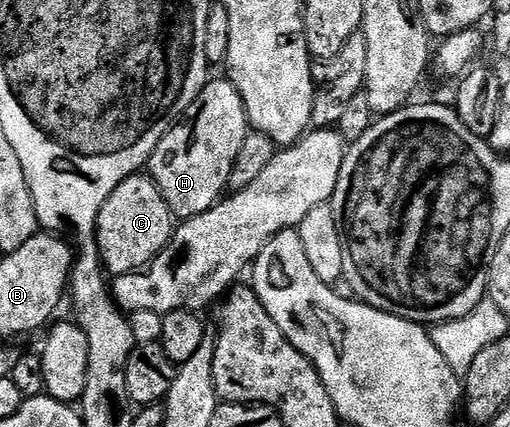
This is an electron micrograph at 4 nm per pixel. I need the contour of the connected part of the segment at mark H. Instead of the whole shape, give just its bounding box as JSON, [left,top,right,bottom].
[146,79,249,218]

